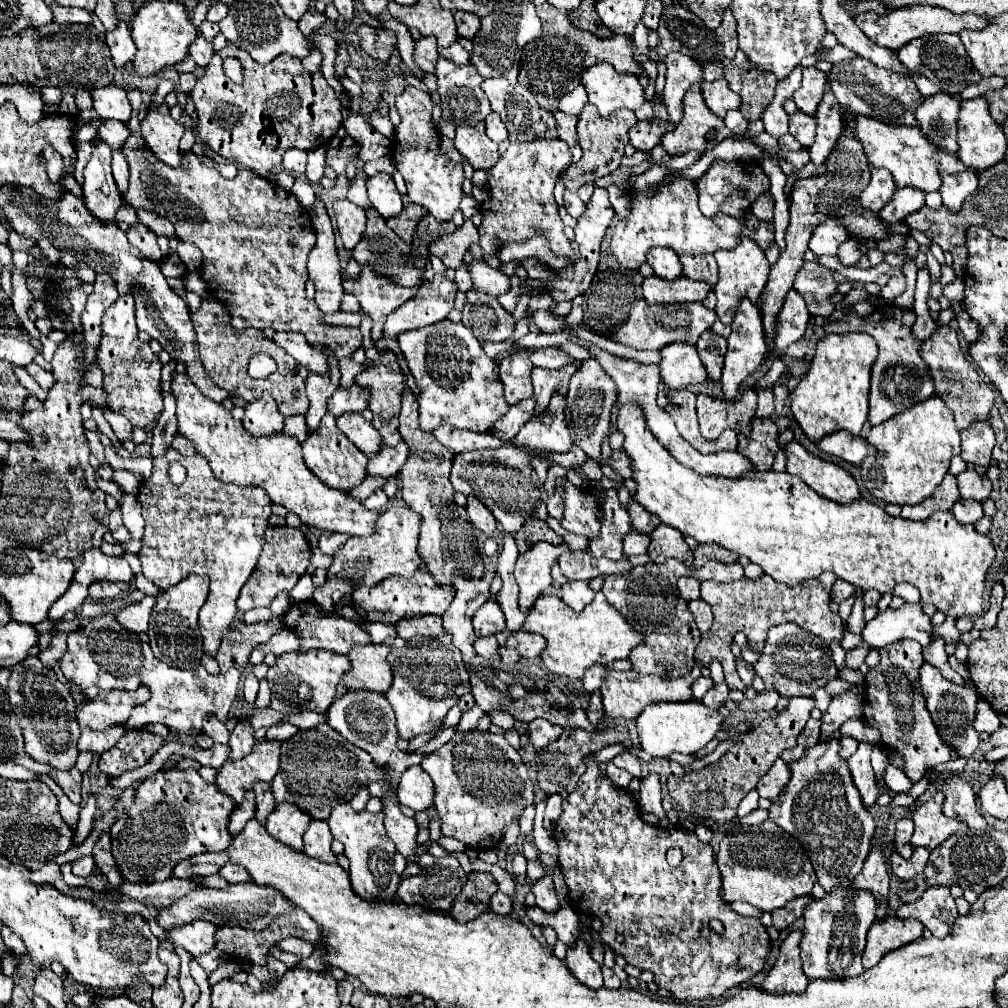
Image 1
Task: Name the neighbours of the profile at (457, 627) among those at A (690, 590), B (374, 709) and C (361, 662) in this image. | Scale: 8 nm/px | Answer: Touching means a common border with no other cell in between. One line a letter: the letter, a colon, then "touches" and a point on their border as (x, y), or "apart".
A: apart
B: apart
C: apart

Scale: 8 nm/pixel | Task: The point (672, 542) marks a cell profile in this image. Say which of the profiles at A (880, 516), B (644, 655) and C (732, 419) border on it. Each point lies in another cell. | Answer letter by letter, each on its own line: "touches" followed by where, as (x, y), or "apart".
A: touches (673, 528)
B: touches (673, 558)
C: apart

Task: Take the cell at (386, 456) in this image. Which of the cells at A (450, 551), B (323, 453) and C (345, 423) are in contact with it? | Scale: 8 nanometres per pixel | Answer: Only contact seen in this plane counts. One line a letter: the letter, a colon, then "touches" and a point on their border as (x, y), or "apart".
A: touches (406, 456)
B: touches (366, 466)
C: touches (377, 453)

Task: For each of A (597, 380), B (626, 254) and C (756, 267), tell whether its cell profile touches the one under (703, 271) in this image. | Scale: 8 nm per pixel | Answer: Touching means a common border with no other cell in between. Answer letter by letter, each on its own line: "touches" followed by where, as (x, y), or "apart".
A: apart
B: touches (696, 254)
C: touches (718, 269)

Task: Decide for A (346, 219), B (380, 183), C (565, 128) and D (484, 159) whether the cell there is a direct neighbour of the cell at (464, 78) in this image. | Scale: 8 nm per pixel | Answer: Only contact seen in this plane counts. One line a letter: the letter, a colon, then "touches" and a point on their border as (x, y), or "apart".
A: apart
B: apart
C: apart
D: touches (470, 125)

